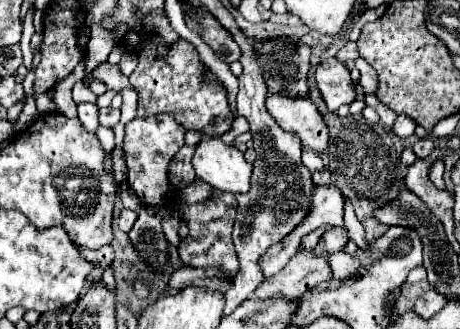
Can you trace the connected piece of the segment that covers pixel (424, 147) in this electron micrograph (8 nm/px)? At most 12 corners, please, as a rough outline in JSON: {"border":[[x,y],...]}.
{"border":[[429,136],[413,144],[417,158],[427,158],[433,150],[433,140]]}

